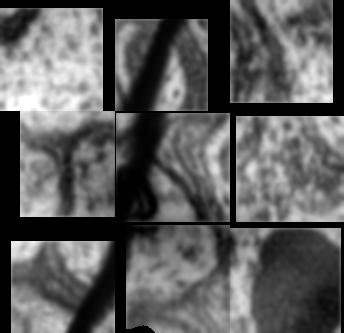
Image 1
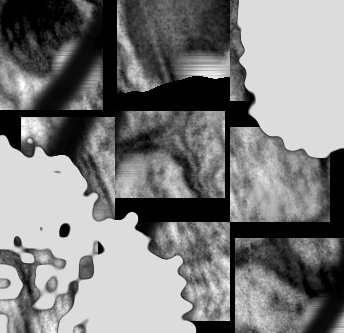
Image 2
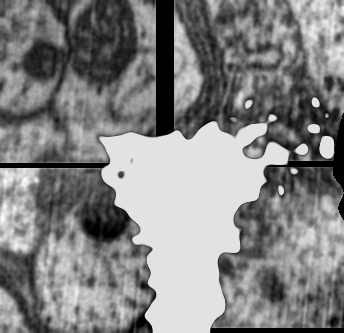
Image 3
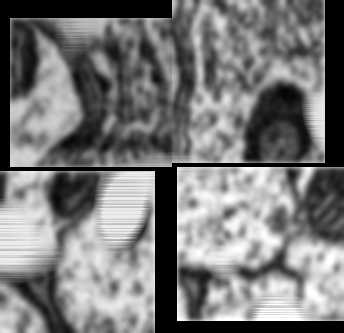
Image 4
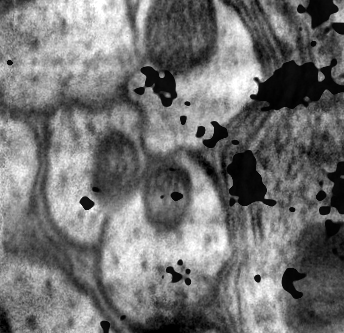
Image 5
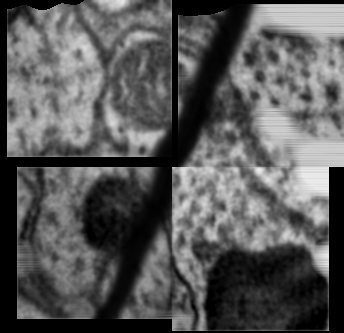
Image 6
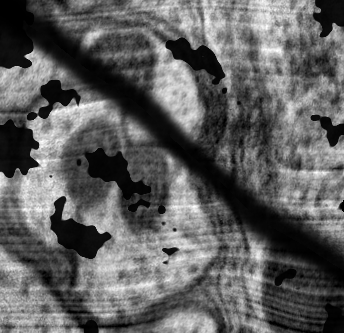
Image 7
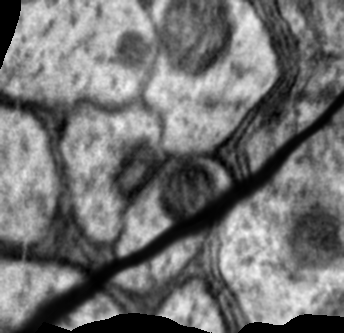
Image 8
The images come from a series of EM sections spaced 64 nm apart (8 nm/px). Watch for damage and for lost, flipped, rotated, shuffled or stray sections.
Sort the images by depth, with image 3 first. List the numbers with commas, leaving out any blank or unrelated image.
3, 8, 4, 5, 1, 7, 2, 6

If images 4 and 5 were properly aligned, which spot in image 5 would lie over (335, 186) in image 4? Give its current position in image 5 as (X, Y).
(175, 20)

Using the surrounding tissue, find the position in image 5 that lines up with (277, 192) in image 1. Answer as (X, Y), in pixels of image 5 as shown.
(302, 184)

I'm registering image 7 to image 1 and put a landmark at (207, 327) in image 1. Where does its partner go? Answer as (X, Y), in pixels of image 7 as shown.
(217, 306)

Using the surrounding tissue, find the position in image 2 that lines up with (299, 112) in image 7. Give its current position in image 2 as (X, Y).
(181, 228)

